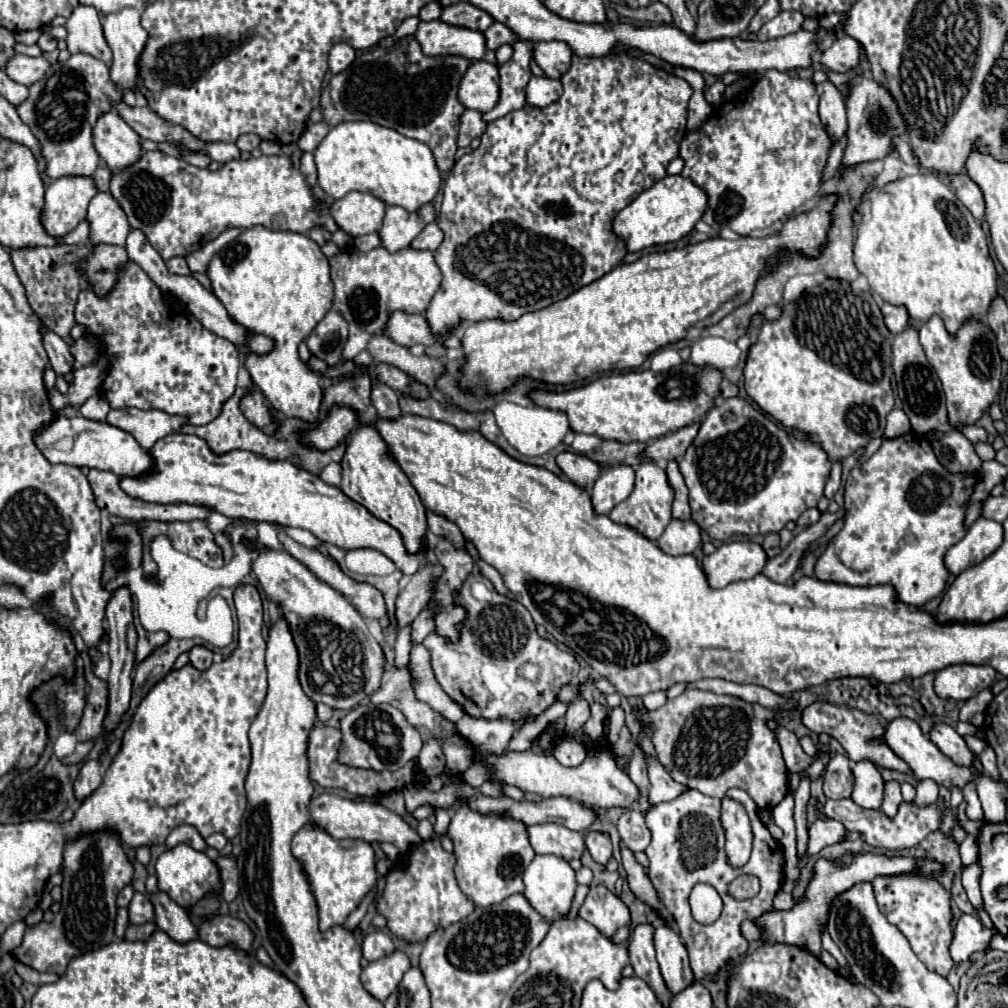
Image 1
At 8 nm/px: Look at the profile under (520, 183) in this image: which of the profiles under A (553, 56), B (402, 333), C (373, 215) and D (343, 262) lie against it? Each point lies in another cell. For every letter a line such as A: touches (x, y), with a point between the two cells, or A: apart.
A: touches (569, 68)
B: touches (430, 328)
C: apart
D: touches (439, 283)

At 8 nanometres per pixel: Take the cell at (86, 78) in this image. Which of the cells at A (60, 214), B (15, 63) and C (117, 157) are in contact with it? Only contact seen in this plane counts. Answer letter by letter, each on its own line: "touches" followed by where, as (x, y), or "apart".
A: touches (69, 176)
B: touches (41, 77)
C: touches (91, 134)

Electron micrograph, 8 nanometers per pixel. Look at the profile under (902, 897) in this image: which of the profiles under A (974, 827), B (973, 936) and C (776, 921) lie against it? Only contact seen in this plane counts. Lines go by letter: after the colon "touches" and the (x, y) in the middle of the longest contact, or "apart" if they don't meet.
A: apart
B: touches (950, 940)
C: touches (905, 874)

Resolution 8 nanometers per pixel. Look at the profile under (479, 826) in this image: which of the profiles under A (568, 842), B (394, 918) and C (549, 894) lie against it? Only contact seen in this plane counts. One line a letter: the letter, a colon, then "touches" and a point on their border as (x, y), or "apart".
A: touches (529, 841)
B: touches (457, 882)
C: touches (522, 874)

